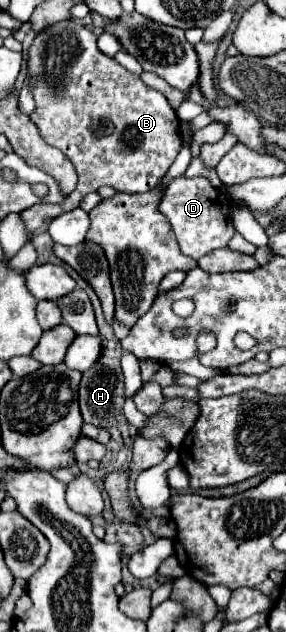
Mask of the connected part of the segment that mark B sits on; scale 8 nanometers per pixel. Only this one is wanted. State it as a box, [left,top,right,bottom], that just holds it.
[21,19,181,237]

